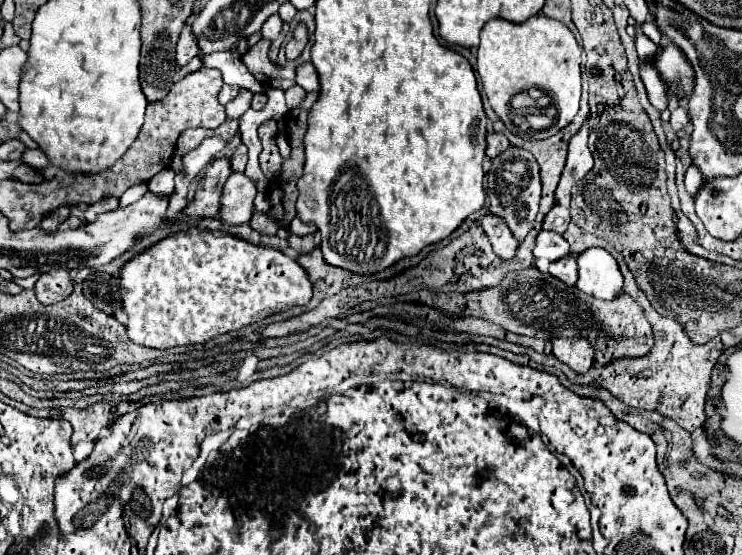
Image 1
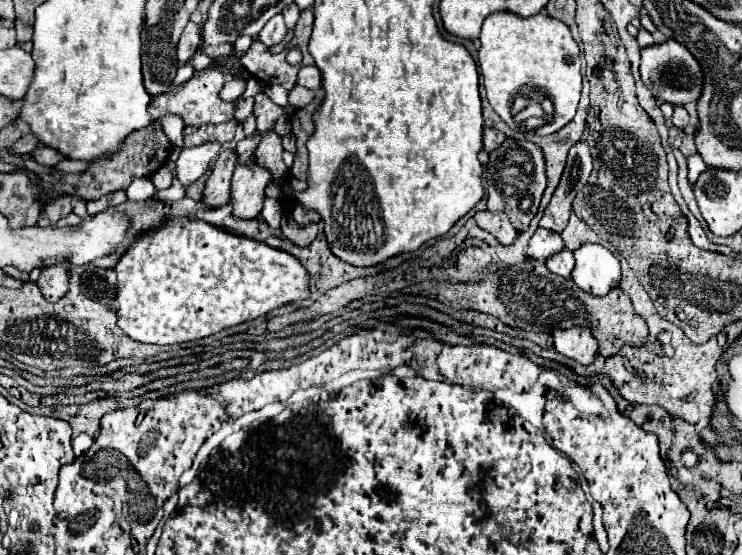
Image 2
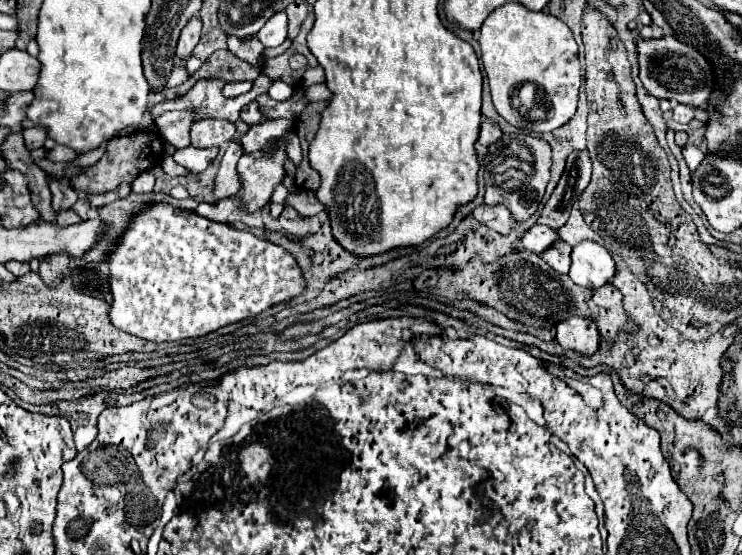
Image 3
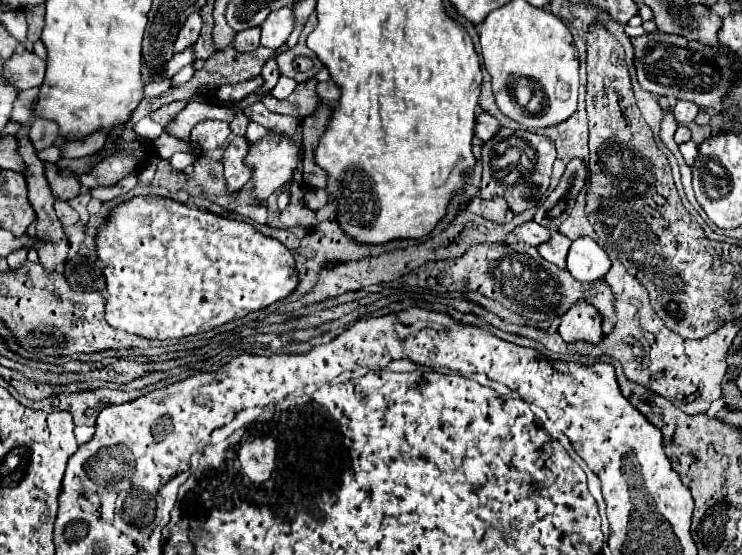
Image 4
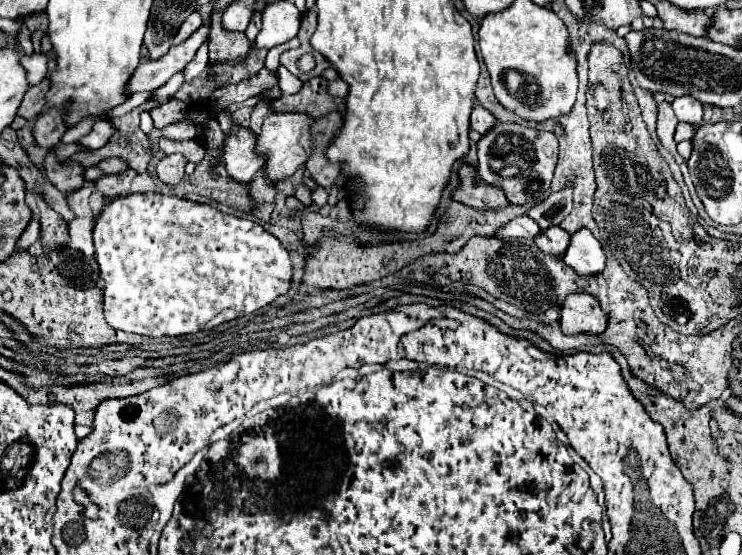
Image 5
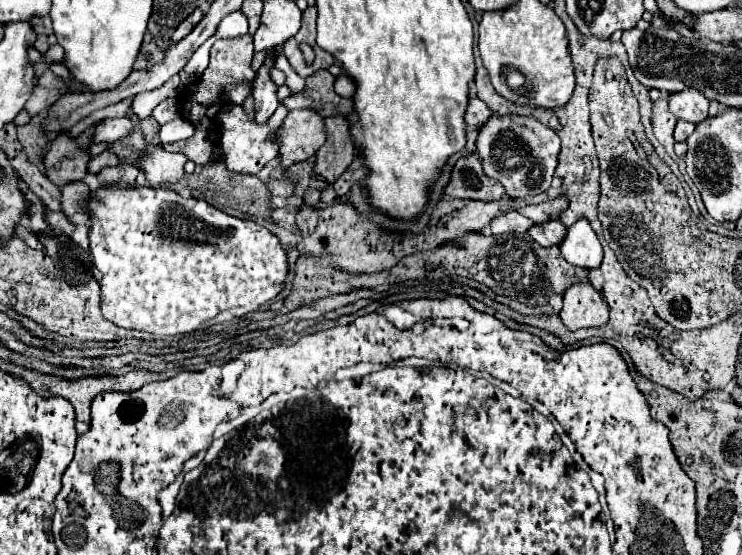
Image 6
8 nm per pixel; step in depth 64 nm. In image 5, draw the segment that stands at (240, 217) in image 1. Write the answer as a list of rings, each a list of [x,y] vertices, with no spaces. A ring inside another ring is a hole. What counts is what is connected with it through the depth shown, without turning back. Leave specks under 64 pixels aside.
[[[274,112],[274,116],[268,116],[264,120],[256,146],[260,148],[260,152],[264,152],[264,156],[268,156],[268,164],[264,164],[264,176],[268,182],[272,182],[272,184],[282,182],[282,180],[290,178],[300,166],[304,166],[304,162],[310,156],[310,148],[312,148],[310,126],[312,126],[312,118],[306,114],[298,114],[298,112],[294,112],[294,114],[292,112],[286,112],[286,114]]]

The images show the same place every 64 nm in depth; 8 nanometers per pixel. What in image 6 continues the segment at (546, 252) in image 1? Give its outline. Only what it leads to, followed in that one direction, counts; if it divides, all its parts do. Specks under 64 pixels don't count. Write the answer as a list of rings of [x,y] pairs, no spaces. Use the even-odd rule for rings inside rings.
[[[508,212],[500,218],[496,218],[492,222],[492,228],[494,228],[494,234],[524,234],[528,232],[528,228],[532,228],[532,220],[528,220],[526,216],[522,216],[520,212]]]

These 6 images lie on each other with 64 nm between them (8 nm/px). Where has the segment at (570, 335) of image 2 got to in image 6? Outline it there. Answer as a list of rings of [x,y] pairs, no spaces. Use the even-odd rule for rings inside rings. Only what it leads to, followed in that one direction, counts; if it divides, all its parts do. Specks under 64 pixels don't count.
[[[574,284],[564,294],[560,318],[568,330],[598,328],[608,322],[608,304],[592,284]]]

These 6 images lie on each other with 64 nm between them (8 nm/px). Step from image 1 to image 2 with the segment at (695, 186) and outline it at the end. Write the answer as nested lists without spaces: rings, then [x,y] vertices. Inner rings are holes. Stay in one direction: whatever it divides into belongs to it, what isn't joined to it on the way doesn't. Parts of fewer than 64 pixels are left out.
[[[700,154],[690,156],[690,158],[688,158],[688,182],[694,184],[694,182],[698,180],[698,174],[700,174],[702,170],[706,170],[706,166],[704,166]]]

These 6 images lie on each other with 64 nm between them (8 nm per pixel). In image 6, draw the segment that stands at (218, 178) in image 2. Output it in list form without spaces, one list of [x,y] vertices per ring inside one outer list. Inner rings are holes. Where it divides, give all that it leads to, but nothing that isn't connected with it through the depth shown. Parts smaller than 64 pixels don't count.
[[[230,104],[230,106],[222,108],[220,114],[216,116],[216,122],[220,124],[220,132],[222,132],[220,148],[222,148],[228,170],[236,172],[236,174],[254,176],[264,168],[264,164],[274,160],[278,156],[278,142],[274,140],[274,132],[280,128],[286,114],[288,114],[288,110],[284,106],[280,106],[280,108],[276,108],[276,112],[270,116],[270,120],[266,124],[256,124],[254,120],[248,120],[242,106]]]

